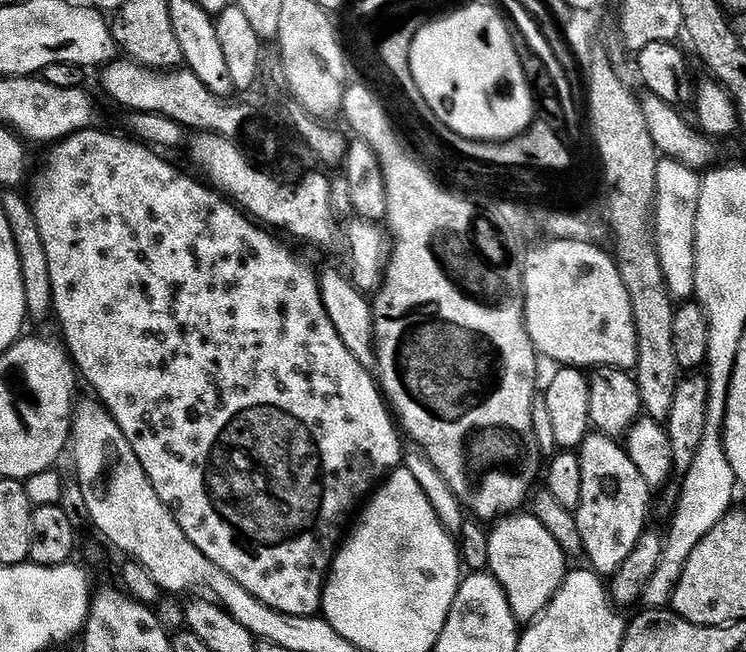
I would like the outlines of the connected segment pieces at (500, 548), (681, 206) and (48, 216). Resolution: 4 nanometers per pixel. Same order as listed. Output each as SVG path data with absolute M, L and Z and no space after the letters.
M505 515L491 525L493 528L487 533L487 571L504 587L510 610L517 621L531 622L543 612L553 594L559 590L566 573L566 554L536 515L520 515Z
M659 157L655 164L655 198L653 200L653 236L663 278L673 299L686 300L693 294L694 222L701 175L674 158Z
M96 126L82 129L55 141L47 149L49 150L48 157L45 158L44 165L37 170L36 177L32 180L30 203L38 226L38 234L42 234L42 246L46 250L46 266L50 266L52 312L54 317L56 316L57 322L60 323L61 334L59 333L59 335L62 337L62 343L68 349L68 354L72 358L77 373L82 377L83 383L85 380L96 391L93 392L95 399L108 409L114 422L118 422L122 434L126 434L126 442L130 442L130 450L134 450L134 454L138 454L138 462L142 462L142 470L146 470L146 478L150 478L150 486L154 486L160 501L176 515L178 526L182 526L186 538L190 538L190 542L194 542L194 546L198 546L198 550L202 550L202 554L206 554L206 558L210 558L210 562L214 562L223 572L230 574L230 578L234 578L234 582L241 584L251 596L258 598L266 606L295 616L313 615L320 608L320 596L310 594L306 590L306 586L304 586L302 598L298 594L292 594L288 590L290 580L286 576L280 576L280 572L284 574L284 566L296 566L296 550L302 550L302 520L316 520L316 514L328 514L330 506L336 510L342 510L346 506L355 509L361 503L362 498L367 497L377 487L378 481L401 463L401 433L394 423L393 413L390 411L373 373L361 366L354 358L354 354L350 354L350 350L346 350L346 346L342 346L342 338L338 338L338 330L334 330L334 322L330 322L330 318L326 314L326 306L322 306L320 282L317 273L315 271L312 273L310 265L296 260L295 254L282 241L275 240L272 237L275 235L267 227L261 226L255 219L245 215L232 200L225 198L219 191L213 190L207 183L201 182L199 184L194 177L179 172L170 161L163 160L159 156L161 154L159 151L153 150L147 143L137 142L132 138L123 140L122 137L115 136L112 132L99 132L98 129L99 127Z

